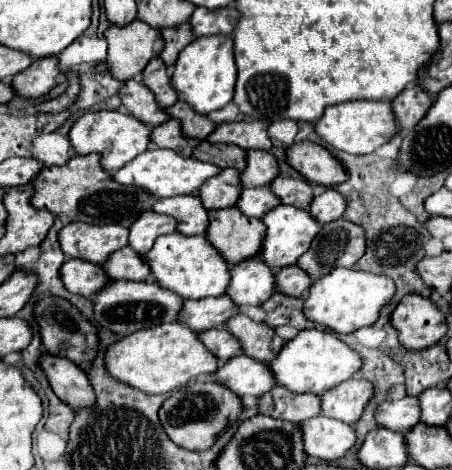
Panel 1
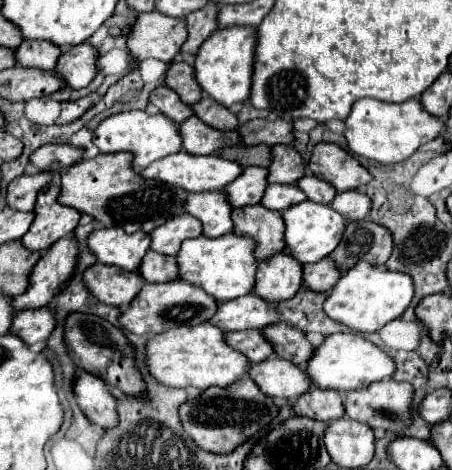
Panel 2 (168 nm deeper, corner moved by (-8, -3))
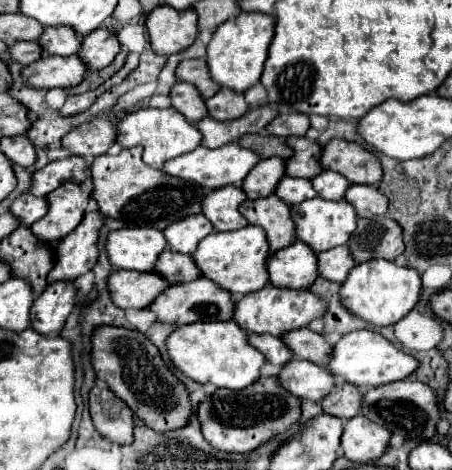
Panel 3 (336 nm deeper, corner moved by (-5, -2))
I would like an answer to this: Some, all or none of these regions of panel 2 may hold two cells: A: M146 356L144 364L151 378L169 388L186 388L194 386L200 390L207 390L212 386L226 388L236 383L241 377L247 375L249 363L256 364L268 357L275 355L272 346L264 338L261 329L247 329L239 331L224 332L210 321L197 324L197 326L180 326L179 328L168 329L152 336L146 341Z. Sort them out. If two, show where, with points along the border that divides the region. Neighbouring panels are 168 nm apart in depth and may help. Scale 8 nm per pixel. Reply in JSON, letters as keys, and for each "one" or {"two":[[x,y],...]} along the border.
{"A":{"two":[[225,332],[223,338],[249,362]]}}

